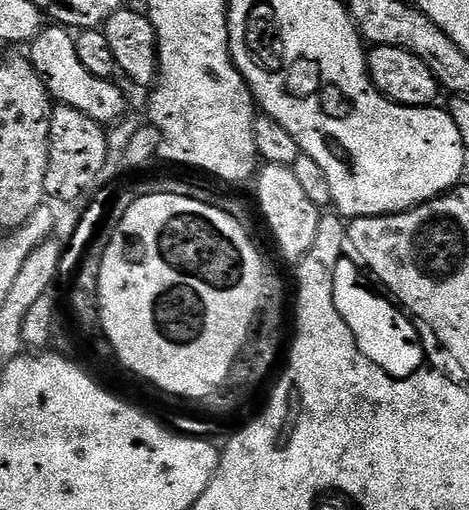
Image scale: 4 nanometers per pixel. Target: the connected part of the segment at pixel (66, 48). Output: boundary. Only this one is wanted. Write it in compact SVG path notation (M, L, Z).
M59 24L45 25L37 38L30 43L32 67L43 78L48 93L61 106L78 108L92 120L101 124L116 122L124 114L124 94L115 86L115 81L99 78L86 72L86 64L78 60L78 48L73 31Z

